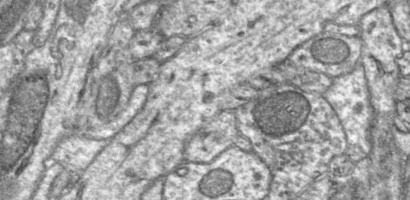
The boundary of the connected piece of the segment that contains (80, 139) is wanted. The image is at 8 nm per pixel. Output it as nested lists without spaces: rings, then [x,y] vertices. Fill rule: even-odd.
[[[75,134],[62,139],[51,154],[51,159],[62,164],[71,172],[81,173],[93,162],[109,140],[91,139]]]

